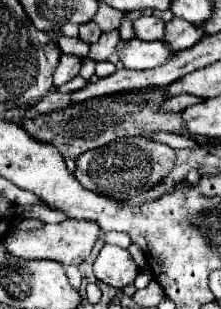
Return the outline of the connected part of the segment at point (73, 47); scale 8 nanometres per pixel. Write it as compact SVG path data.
M55 25L53 31L58 35L58 45L63 54L74 54L80 58L87 56L90 46L79 38L65 37L60 33L60 26Z

